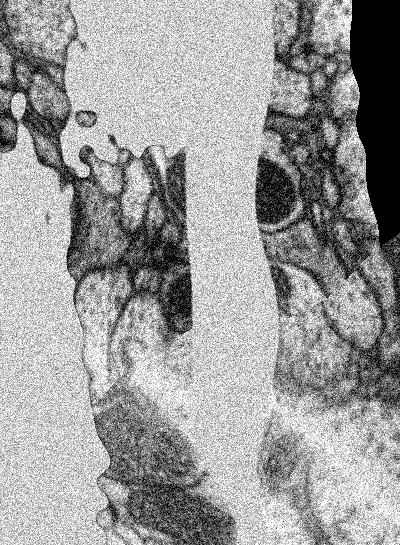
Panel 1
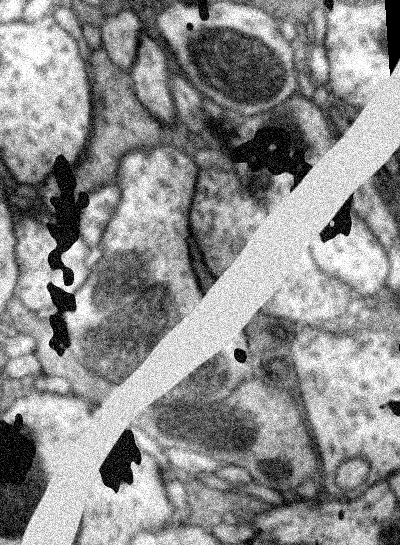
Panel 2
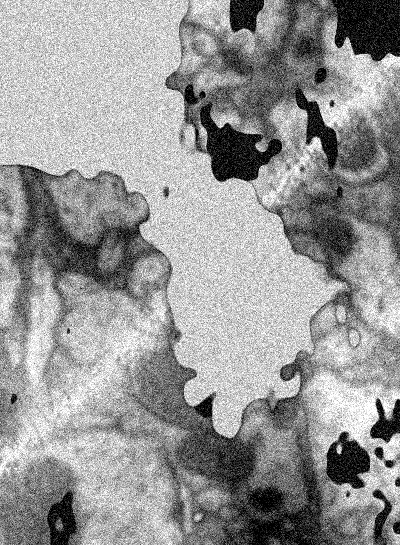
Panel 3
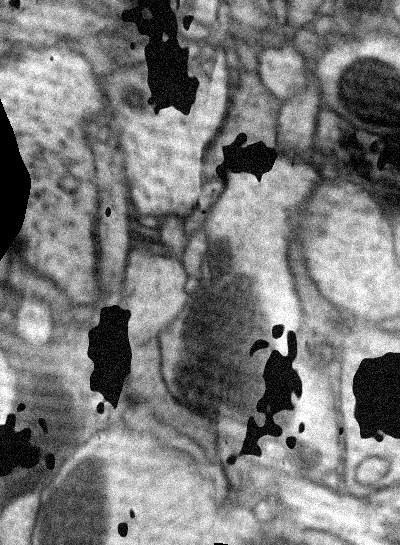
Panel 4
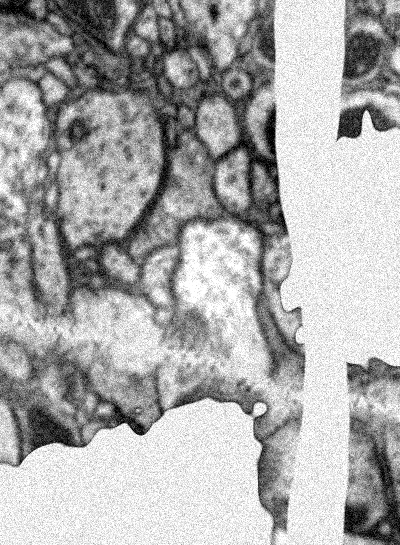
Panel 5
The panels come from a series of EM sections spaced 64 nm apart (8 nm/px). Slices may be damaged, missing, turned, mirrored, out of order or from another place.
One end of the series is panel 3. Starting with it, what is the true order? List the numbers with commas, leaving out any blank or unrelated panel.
3, 1, 2, 4, 5

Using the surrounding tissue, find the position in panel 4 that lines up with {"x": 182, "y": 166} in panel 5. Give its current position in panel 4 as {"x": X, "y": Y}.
{"x": 245, "y": 107}

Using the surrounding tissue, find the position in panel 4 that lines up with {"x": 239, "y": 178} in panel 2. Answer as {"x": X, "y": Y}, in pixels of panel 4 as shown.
{"x": 368, "y": 192}

